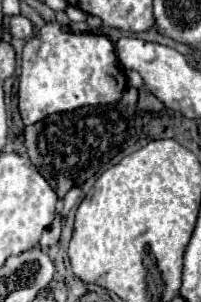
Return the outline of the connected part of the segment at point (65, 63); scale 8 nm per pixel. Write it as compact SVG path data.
M46 23L24 45L18 87L18 107L24 125L86 105L114 105L126 89L126 73L120 69L114 43L106 35L72 33L64 31L58 23Z

